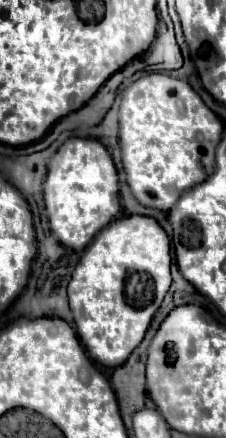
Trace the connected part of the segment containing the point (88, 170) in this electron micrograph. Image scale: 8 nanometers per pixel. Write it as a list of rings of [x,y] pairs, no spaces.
[[[67,138],[47,166],[43,196],[49,226],[59,242],[67,248],[83,250],[119,212],[117,170],[105,146],[91,138]]]

